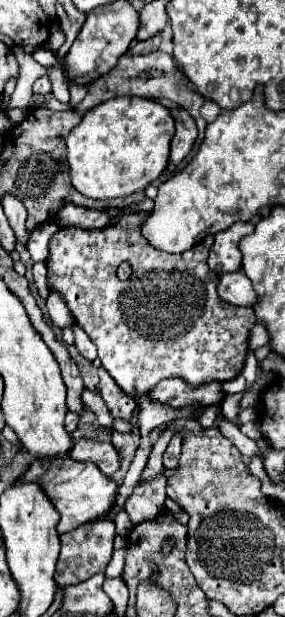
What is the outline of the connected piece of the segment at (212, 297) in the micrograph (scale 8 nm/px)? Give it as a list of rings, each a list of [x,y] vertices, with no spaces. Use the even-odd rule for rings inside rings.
[[[136,210],[136,212],[120,216],[116,224],[110,224],[102,230],[82,230],[82,228],[74,228],[74,226],[60,228],[50,240],[50,252],[46,258],[48,288],[52,292],[58,292],[64,298],[76,324],[96,344],[102,368],[114,378],[114,382],[124,392],[142,396],[140,414],[138,414],[140,445],[119,488],[114,506],[101,519],[113,520],[137,485],[152,450],[150,430],[154,430],[154,426],[158,426],[166,420],[192,416],[192,408],[188,408],[188,406],[180,408],[180,410],[164,408],[162,404],[148,400],[146,392],[164,378],[182,378],[182,380],[186,380],[188,386],[202,386],[206,382],[234,380],[242,372],[244,358],[248,352],[248,336],[256,322],[252,308],[228,304],[218,296],[218,292],[216,292],[218,274],[214,274],[206,264],[208,252],[212,246],[212,236],[206,236],[202,242],[198,242],[196,246],[192,246],[190,250],[186,250],[182,254],[166,254],[162,250],[152,248],[148,244],[148,240],[140,234],[140,222],[144,218],[146,218],[146,212]],[[122,262],[128,262],[132,268],[130,280],[118,280],[118,276],[116,276],[116,268]]]

